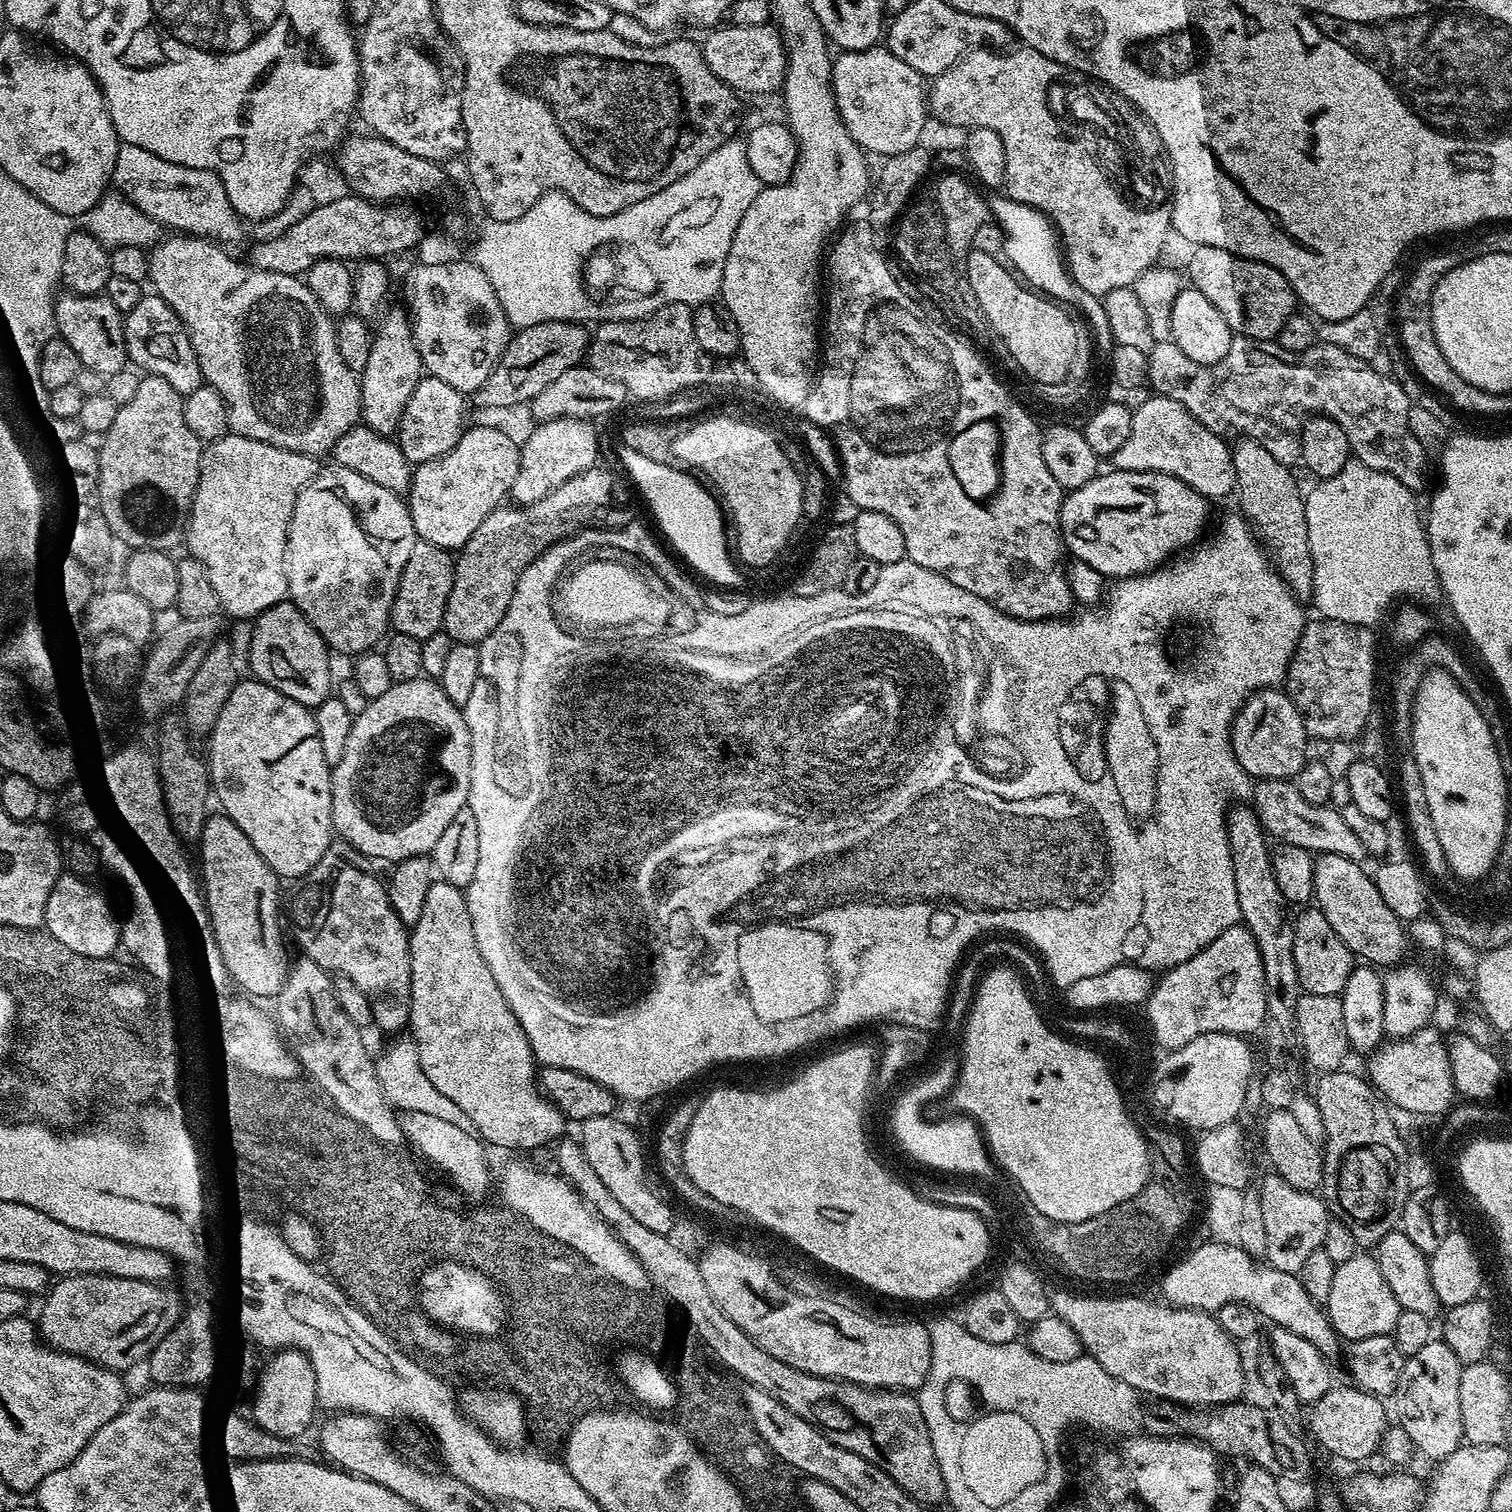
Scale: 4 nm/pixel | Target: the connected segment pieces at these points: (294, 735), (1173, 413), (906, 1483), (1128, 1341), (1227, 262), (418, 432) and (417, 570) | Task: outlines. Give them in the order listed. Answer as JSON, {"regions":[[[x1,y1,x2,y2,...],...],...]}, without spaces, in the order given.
{"regions":[[[245,678,236,685,218,718,220,760,236,783,259,847,283,877,304,878,333,847,334,768,318,735,313,709,267,679,252,679]],[[1153,394,1133,411,1129,437,1110,460,1121,472,1170,474,1215,502,1230,492,1230,448,1224,443,1225,437,1195,420,1174,398]],[[885,1390,880,1402,876,1402,874,1398,874,1406,876,1404,880,1404,884,1410,890,1410,890,1412,884,1412,884,1414,862,1412,862,1417,866,1420,862,1423,862,1436,846,1434,846,1438,834,1438,833,1442,854,1454,862,1454,862,1458,877,1464,883,1472,890,1474,890,1478,894,1478,894,1482,907,1496,914,1498,920,1504,930,1505,932,1502,942,1502,946,1498,944,1475,938,1466,934,1446,930,1442,930,1430,926,1430,926,1424,922,1418,919,1399,912,1394,899,1394,894,1390]],[[1055,1291,1050,1296,1051,1311,1062,1318,1074,1334,1078,1334,1081,1349,1093,1356,1106,1374,1126,1382,1126,1386,1181,1406,1219,1406,1239,1401,1244,1392,1244,1364,1236,1349,1237,1341,1224,1332,1215,1315,1193,1308,1178,1308,1167,1302,1159,1303,1143,1300,1140,1296,1116,1296,1113,1300,1103,1300,1100,1296]],[[1205,244,1195,245,1191,249,1192,253,1188,256,1188,276,1186,272,1186,280,1191,287,1198,289,1204,295,1210,303,1218,310,1218,314,1222,314,1222,318,1226,318,1226,322,1232,327,1233,333,1237,336,1249,336,1255,340,1271,341,1273,338,1279,337,1280,331,1284,323,1290,319,1297,311,1298,301,1296,299,1296,291,1290,286,1290,282,1281,274,1279,267,1271,268,1266,266,1260,260,1247,260,1241,256,1235,256,1230,254,1227,248,1219,248,1218,246,1206,246]],[[425,375,418,386,414,386,414,394,410,394,410,402,406,402,398,429,398,443,413,465,425,464,427,460,446,454,446,450,462,438,466,427,464,400,465,393,454,390,450,382,442,382,437,376]],[[417,542,414,554,410,554,410,562,406,562,404,574,396,591,391,627,410,638,428,642,436,631,439,633,443,629,444,613,448,610,448,599,455,578,454,556,449,549]]]}

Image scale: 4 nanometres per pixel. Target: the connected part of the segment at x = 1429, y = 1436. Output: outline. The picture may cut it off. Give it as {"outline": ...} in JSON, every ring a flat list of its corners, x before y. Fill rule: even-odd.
{"outline":[[1432,1338,1404,1361,1400,1385,1396,1387,1394,1416,1410,1436,1415,1451,1428,1460,1441,1462,1465,1443,1462,1405,1458,1399,1461,1360,1440,1338]]}

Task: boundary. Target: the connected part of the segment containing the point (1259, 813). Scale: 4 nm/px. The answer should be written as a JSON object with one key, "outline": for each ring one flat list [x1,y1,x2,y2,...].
{"outline":[[1292,780,1259,781,1254,790,1255,814,1267,835,1278,836,1283,843,1296,845,1311,854,1341,854,1344,858,1363,861,1369,855,1366,846,1354,834,1339,809,1329,805,1314,806,1299,792]]}

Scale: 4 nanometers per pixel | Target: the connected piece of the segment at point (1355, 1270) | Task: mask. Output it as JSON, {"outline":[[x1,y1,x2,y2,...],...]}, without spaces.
{"outline":[[1357,1254,1349,1261,1336,1265,1326,1311,1337,1337,1344,1342,1355,1342,1362,1338,1392,1334,1402,1309,1398,1298,1394,1298,1394,1293,1390,1291,1386,1278,1382,1278,1375,1255]]}

